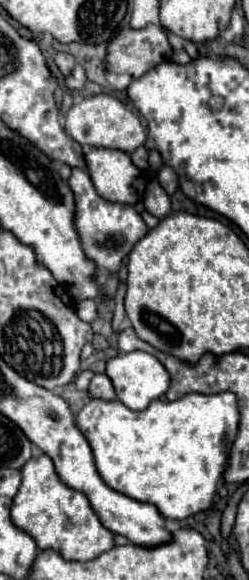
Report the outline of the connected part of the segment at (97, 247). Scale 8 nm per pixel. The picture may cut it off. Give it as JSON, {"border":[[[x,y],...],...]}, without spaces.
{"border":[[[73,169],[69,177],[69,187],[75,195],[75,229],[77,229],[83,253],[87,255],[87,259],[95,263],[93,277],[99,277],[103,271],[109,275],[119,273],[123,259],[129,257],[131,253],[131,247],[135,247],[135,243],[143,239],[143,235],[147,235],[149,231],[141,213],[133,205],[109,203],[103,197],[99,197],[91,183],[91,177],[83,169]]]}

